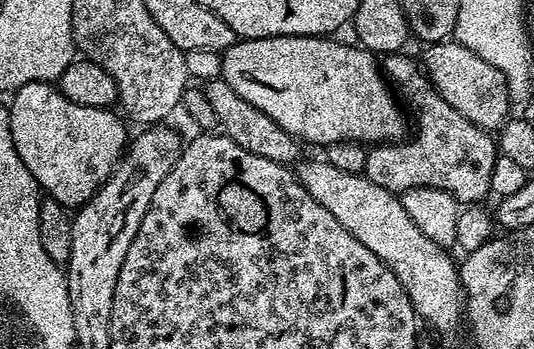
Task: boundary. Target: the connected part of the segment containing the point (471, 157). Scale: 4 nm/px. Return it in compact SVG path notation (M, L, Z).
M406 51L388 52L382 57L381 67L398 95L407 99L409 112L411 107L415 115L415 137L408 144L388 142L368 147L362 175L367 176L373 186L396 194L414 188L440 188L453 194L460 205L478 205L491 196L496 137L488 129L469 122L461 110L453 110L421 71L420 61L407 55Z

